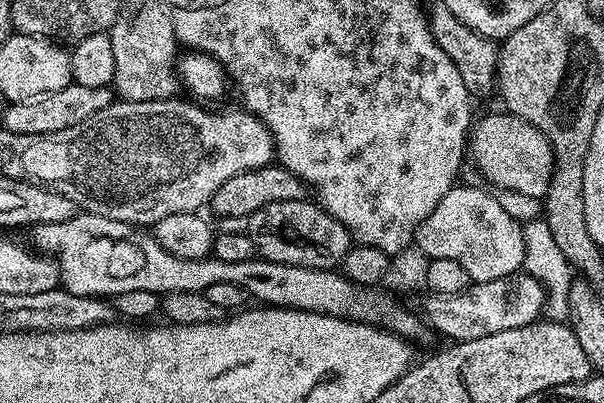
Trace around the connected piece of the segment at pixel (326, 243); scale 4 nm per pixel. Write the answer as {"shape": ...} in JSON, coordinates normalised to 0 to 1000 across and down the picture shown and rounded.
{"shape":[[[518,496],[465,499],[430,514],[414,543],[412,583],[425,635],[437,648],[477,653],[512,667],[553,667],[576,633],[583,591],[579,571]]]}

